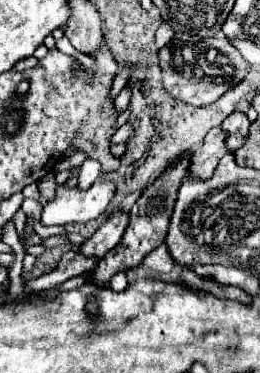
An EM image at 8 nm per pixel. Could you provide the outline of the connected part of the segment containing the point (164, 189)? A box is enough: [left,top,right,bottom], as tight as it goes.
[90,161,188,289]

